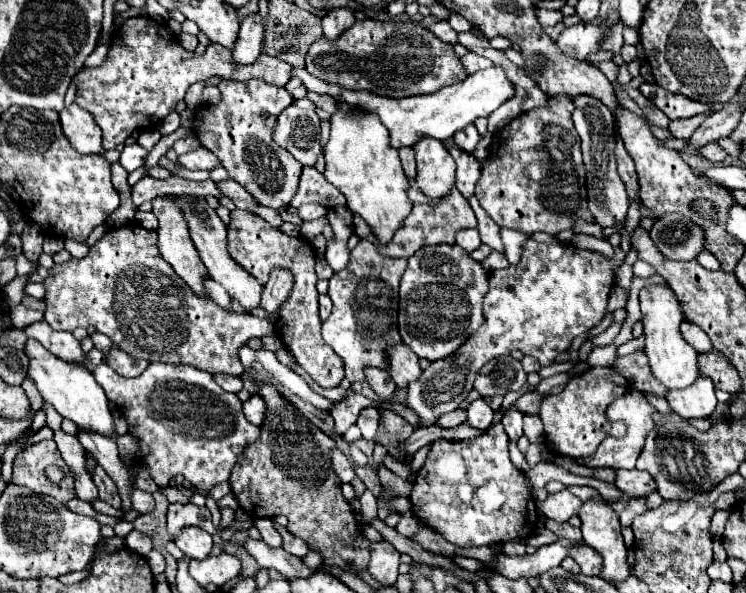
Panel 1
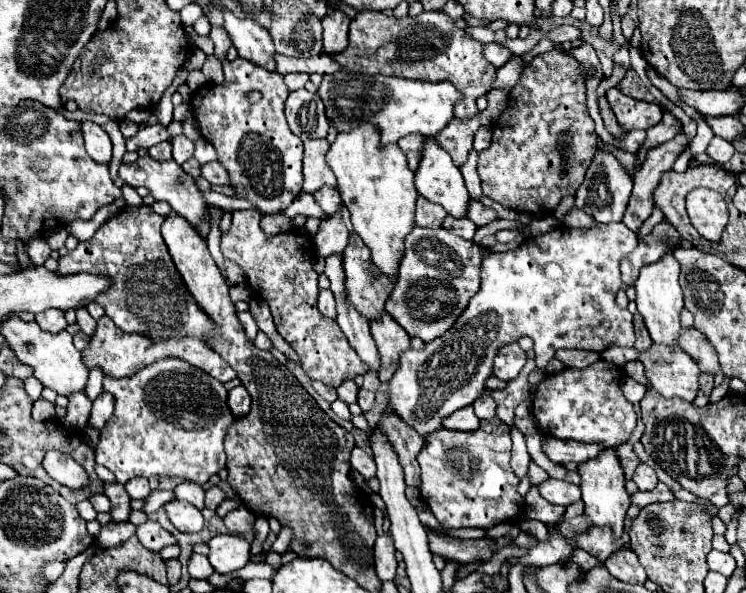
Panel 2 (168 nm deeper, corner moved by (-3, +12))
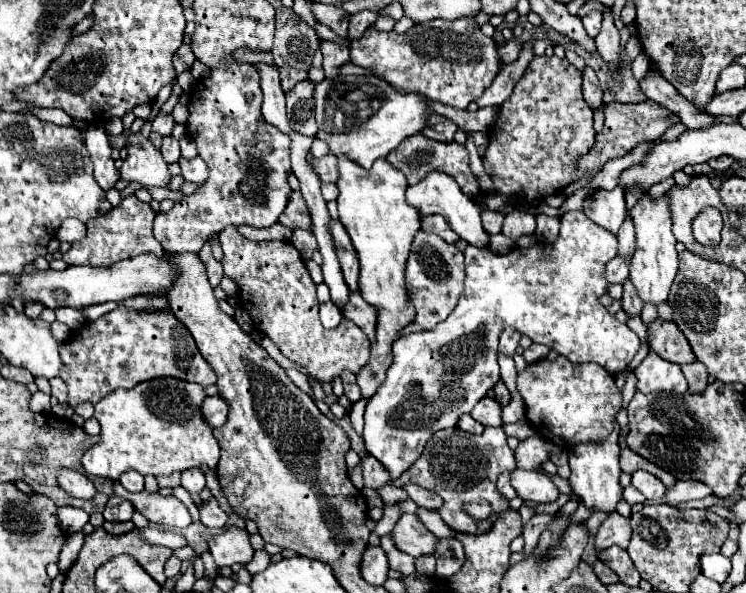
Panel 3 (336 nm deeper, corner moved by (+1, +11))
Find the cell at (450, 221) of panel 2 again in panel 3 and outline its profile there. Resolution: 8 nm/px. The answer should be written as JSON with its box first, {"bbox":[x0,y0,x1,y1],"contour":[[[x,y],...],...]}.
{"bbox":[421,215,459,243],"contour":[[[429,215],[429,217],[421,217],[421,229],[427,233],[435,233],[439,235],[443,241],[447,243],[455,243],[459,237],[455,237],[455,231],[447,225],[447,221],[439,215]]]}

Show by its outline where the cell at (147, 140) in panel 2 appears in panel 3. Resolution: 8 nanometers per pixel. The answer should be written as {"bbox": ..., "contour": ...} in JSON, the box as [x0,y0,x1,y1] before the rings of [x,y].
{"bbox":[153,113,175,137],"contour":[[[159,113],[155,119],[153,119],[153,131],[157,131],[157,133],[161,133],[163,137],[167,137],[167,135],[171,135],[171,131],[173,131],[173,125],[175,125],[175,121],[173,121],[173,117],[171,115],[165,115],[165,113]]]}

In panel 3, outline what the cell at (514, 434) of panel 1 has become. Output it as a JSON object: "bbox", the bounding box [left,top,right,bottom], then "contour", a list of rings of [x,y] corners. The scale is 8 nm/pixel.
{"bbox":[497,473,515,499],"contour":[[[503,473],[499,479],[497,479],[497,489],[499,489],[499,493],[505,497],[505,499],[513,499],[515,497],[515,489],[511,489],[511,483],[507,481],[507,477],[509,477],[511,473]]]}

